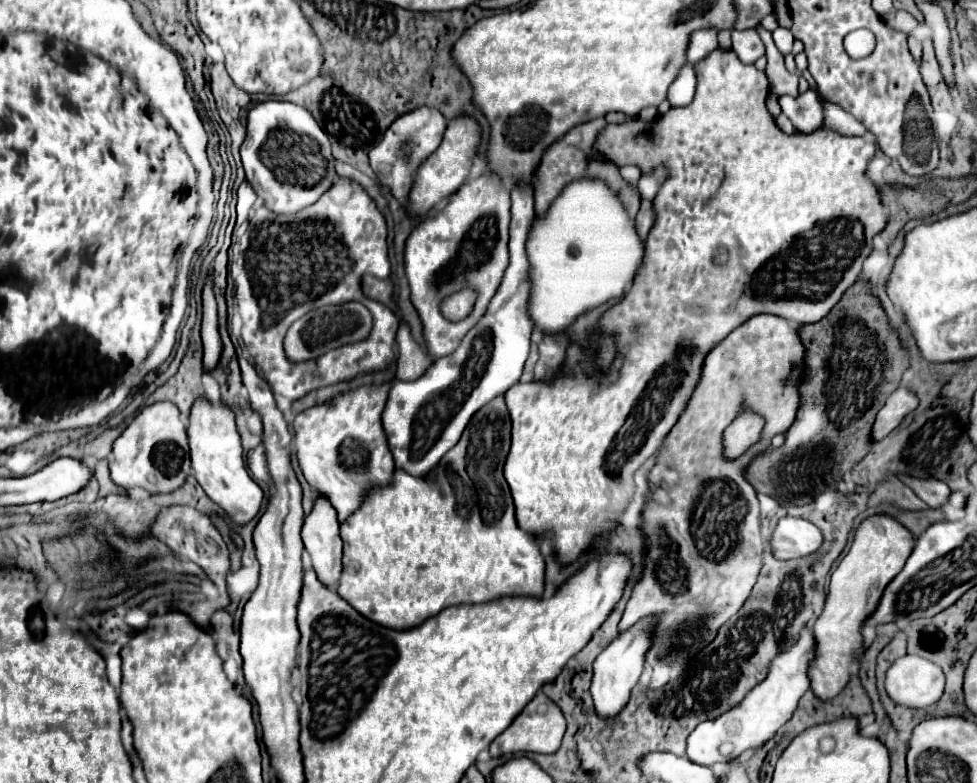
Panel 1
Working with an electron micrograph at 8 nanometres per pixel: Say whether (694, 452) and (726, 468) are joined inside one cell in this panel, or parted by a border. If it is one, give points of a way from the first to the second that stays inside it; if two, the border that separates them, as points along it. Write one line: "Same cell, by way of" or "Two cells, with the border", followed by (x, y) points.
Same cell, by way of (710, 461)

